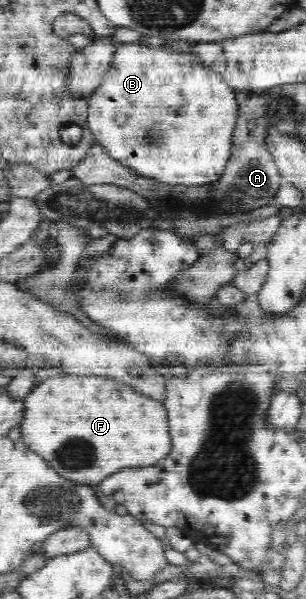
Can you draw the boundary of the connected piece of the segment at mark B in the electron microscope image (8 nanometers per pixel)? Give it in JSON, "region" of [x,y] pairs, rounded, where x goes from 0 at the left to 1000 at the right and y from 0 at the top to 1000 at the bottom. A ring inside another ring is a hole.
{"region":[[[415,72],[395,75],[340,129],[337,139],[301,154],[288,162],[288,207],[307,222],[314,239],[330,240],[369,265],[392,269],[402,275],[444,282],[461,292],[516,299],[559,309],[663,309],[683,302],[703,302],[716,295],[735,272],[755,259],[758,229],[778,204],[784,175],[775,172],[775,152],[739,137],[735,127],[709,114],[663,102],[650,88],[624,85],[621,88],[578,88],[562,85],[546,75],[526,78],[480,78],[464,72]]]}

